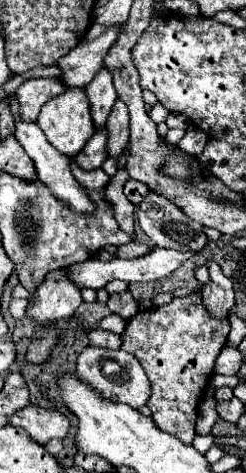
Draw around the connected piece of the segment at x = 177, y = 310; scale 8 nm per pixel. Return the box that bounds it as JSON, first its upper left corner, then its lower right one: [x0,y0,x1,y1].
[120,291,230,445]

